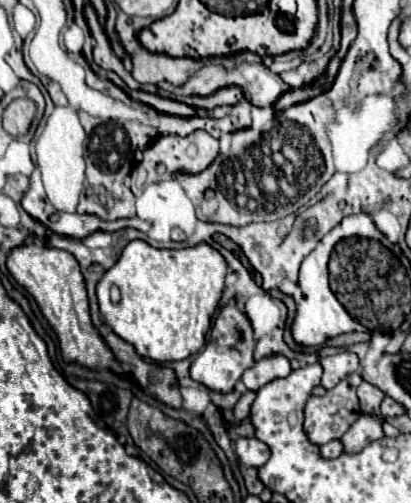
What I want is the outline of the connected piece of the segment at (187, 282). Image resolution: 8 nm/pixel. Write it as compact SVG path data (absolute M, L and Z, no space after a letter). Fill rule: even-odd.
M131 240L119 260L97 282L103 322L143 358L157 362L185 360L205 344L211 316L223 292L225 274L225 258L205 242L181 250L163 250L149 246L145 240ZM111 284L121 290L117 304L109 298Z

